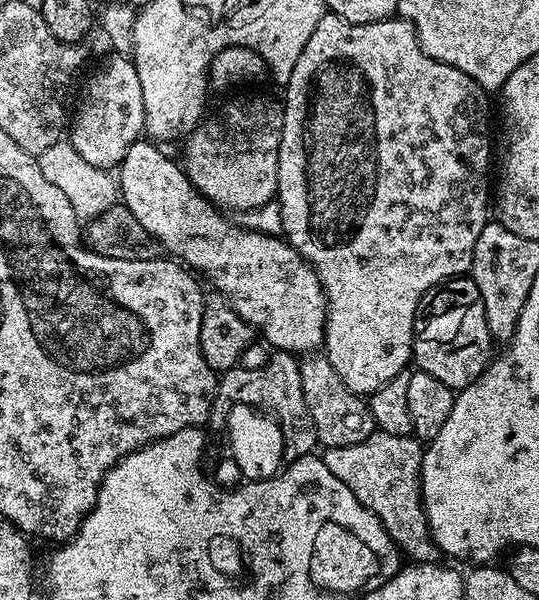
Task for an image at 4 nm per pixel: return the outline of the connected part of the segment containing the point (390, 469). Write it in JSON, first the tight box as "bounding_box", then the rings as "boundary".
{"bounding_box":[321,430,440,564],"boundary":[[[376,430],[365,442],[357,442],[357,446],[337,446],[323,448],[321,458],[325,466],[385,526],[385,530],[395,539],[404,553],[411,555],[412,561],[421,564],[434,564],[440,559],[439,547],[427,530],[427,522],[423,514],[419,475],[423,465],[424,445],[414,435],[398,436],[385,434]]]}

